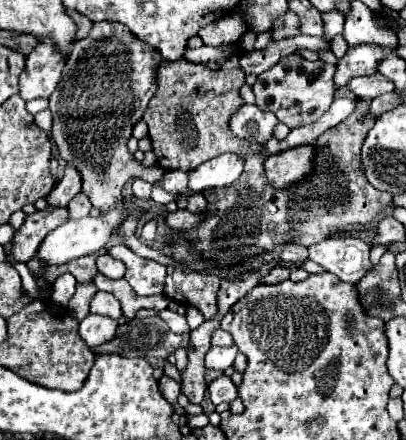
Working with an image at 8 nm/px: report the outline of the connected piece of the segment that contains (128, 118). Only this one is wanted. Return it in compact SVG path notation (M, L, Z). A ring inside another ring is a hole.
M96 22L88 38L72 46L60 84L50 96L48 108L54 118L52 140L56 150L66 162L78 164L82 190L98 210L114 206L122 198L122 186L136 176L138 162L128 152L126 140L154 96L154 70L158 62L162 62L158 52L152 50L150 54L150 46L142 46L122 24ZM116 44L118 54L112 52Z

